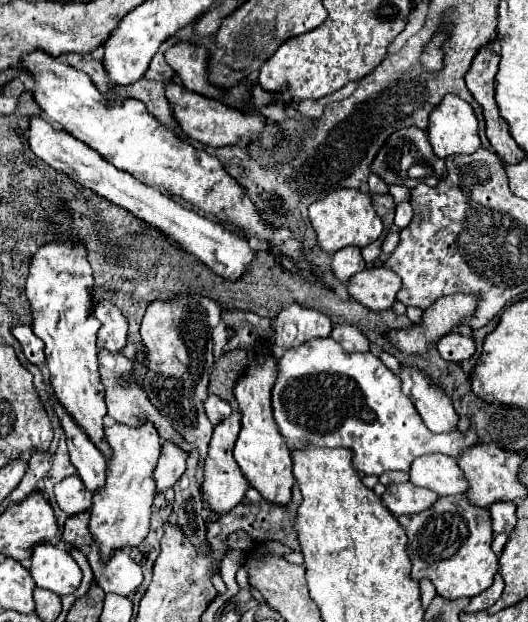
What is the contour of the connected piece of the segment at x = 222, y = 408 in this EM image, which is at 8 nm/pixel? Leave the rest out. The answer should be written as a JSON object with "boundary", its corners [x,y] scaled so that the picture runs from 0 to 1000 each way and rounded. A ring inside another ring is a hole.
{"boundary":[[[398,633],[394,643],[386,646],[386,659],[390,659],[394,675],[398,675],[405,685],[413,685],[413,678],[420,678],[420,672],[432,672],[432,669],[439,666],[436,650],[424,646],[424,643],[417,643],[417,640],[405,637],[405,633]]]}

